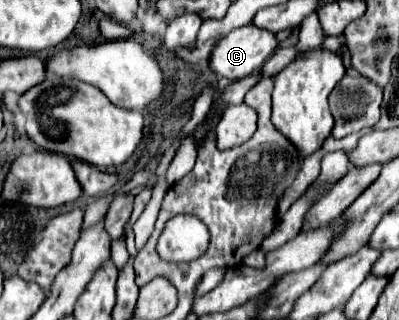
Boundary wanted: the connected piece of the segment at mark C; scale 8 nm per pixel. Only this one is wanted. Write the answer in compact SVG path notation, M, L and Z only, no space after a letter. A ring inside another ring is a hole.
M246 25L230 31L216 43L210 55L210 71L230 81L252 75L274 53L276 37L264 29Z

